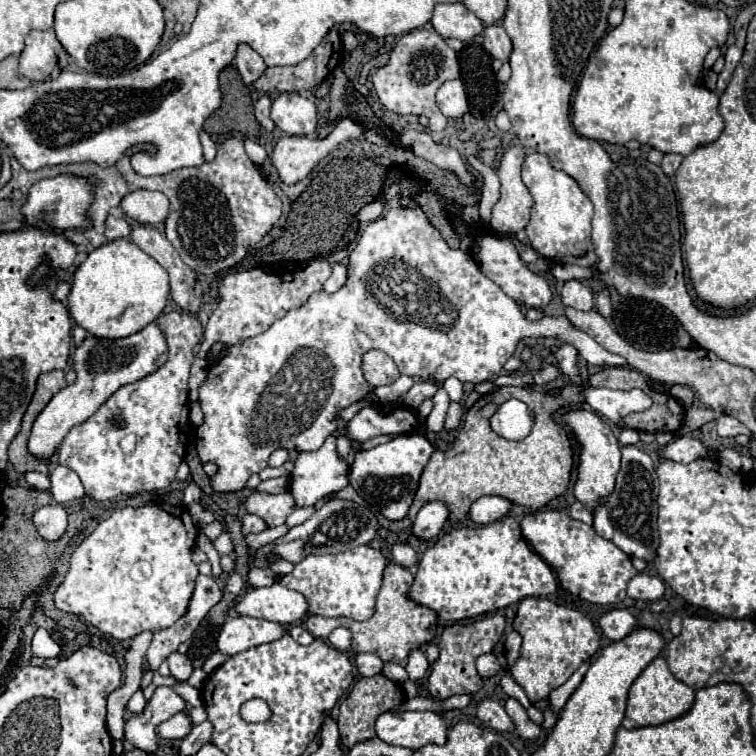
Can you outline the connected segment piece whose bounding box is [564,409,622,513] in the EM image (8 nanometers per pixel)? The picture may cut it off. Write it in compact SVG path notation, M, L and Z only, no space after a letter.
M578 409L572 413L564 415L564 421L568 423L568 427L574 431L574 435L578 437L580 445L582 445L582 453L580 453L580 465L578 465L578 481L574 485L574 497L590 511L594 513L602 501L614 491L616 485L616 475L620 471L620 445L618 439L614 435L614 431L610 429L610 425L606 425L598 415Z

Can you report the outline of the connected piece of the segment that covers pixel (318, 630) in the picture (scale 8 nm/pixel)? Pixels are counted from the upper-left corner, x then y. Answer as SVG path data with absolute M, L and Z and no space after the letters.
M388 563L384 569L384 583L376 599L376 613L368 621L350 621L346 617L326 619L322 615L310 615L306 621L306 629L320 639L326 639L332 629L346 627L352 631L352 651L354 653L376 653L384 661L398 663L406 667L408 655L414 649L420 649L422 645L430 645L436 633L436 613L430 609L422 609L406 599L406 589L412 585L412 573L406 567L400 567L396 563Z

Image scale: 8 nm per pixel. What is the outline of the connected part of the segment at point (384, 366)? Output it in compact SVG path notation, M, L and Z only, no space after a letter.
M370 349L364 355L362 371L364 371L364 377L370 383L370 387L392 385L400 377L396 363L384 351L378 351L378 349Z

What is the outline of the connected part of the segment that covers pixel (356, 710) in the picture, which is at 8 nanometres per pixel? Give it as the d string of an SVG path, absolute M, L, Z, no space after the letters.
M374 675L374 677L362 677L356 681L356 685L352 687L352 691L348 693L348 697L342 701L340 705L340 715L338 715L338 729L340 729L340 743L350 749L358 743L370 741L376 737L376 719L390 711L392 707L400 705L402 701L406 701L406 693L404 687L392 679L388 679L386 675Z

